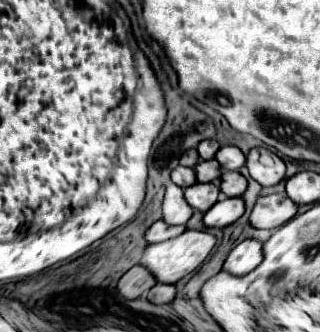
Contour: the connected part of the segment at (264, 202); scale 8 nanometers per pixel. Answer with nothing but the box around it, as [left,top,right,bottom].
[250,194,298,228]

